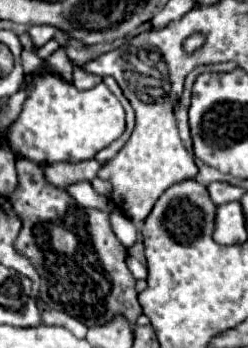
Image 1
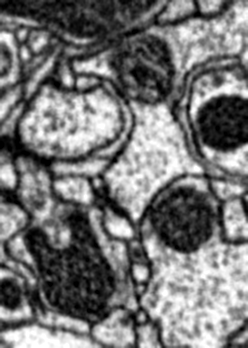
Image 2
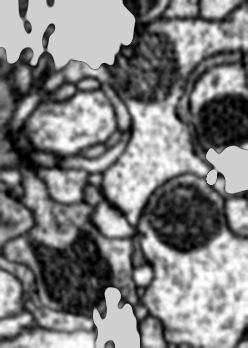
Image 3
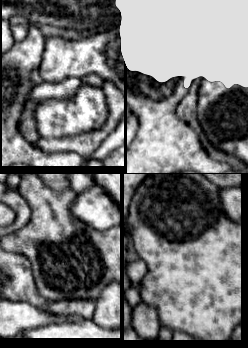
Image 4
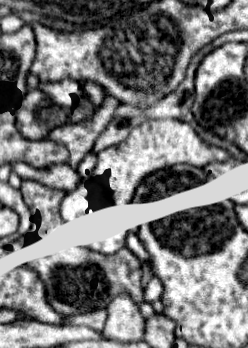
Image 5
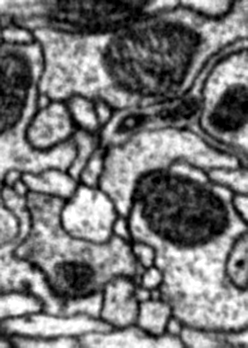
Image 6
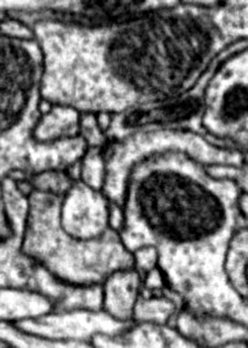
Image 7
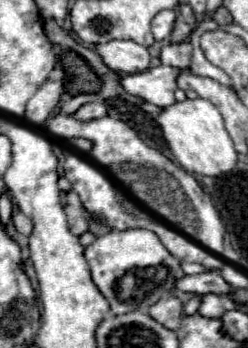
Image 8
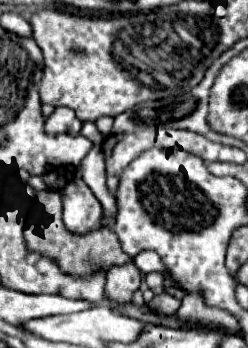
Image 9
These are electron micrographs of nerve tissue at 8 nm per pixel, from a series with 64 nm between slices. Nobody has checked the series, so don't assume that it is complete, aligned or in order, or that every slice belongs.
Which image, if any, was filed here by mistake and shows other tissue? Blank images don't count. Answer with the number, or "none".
8

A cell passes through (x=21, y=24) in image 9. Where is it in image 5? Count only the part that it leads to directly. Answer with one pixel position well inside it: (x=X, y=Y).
(x=12, y=23)

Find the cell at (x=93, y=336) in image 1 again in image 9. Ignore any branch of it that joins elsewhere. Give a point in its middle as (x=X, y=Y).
(x=122, y=283)

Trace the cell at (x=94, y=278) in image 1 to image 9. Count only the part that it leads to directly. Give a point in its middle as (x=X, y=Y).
(x=77, y=256)

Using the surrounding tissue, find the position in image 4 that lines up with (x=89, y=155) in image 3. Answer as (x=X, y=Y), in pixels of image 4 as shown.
(x=90, y=146)

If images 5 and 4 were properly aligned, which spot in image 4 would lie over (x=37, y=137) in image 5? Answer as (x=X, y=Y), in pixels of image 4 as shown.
(x=44, y=140)

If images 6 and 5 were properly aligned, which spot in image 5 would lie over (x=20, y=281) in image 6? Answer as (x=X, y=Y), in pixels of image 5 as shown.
(x=24, y=288)

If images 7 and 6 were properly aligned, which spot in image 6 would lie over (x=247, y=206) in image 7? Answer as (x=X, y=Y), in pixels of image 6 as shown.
(x=247, y=206)

